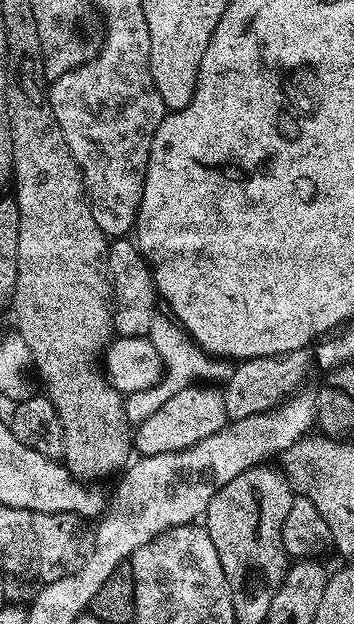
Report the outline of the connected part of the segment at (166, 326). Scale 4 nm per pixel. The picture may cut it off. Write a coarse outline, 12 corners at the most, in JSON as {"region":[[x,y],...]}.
{"region":[[170,318],[148,338],[164,367],[158,382],[124,396],[136,427],[169,398],[221,371]]}

